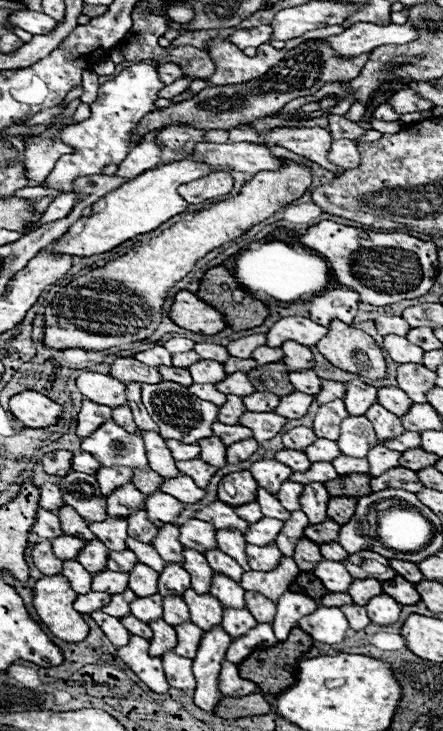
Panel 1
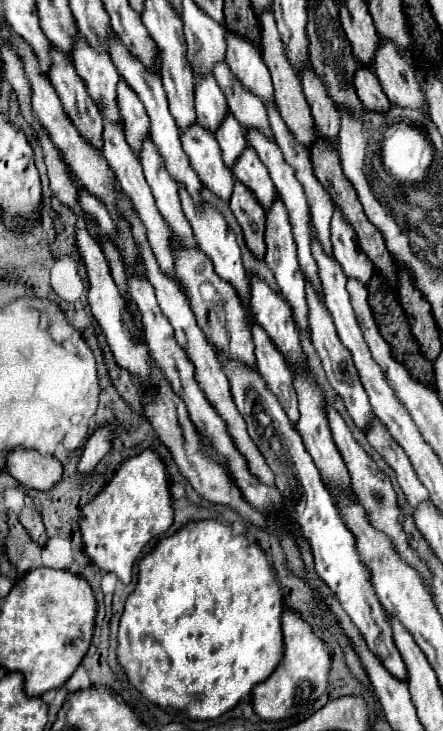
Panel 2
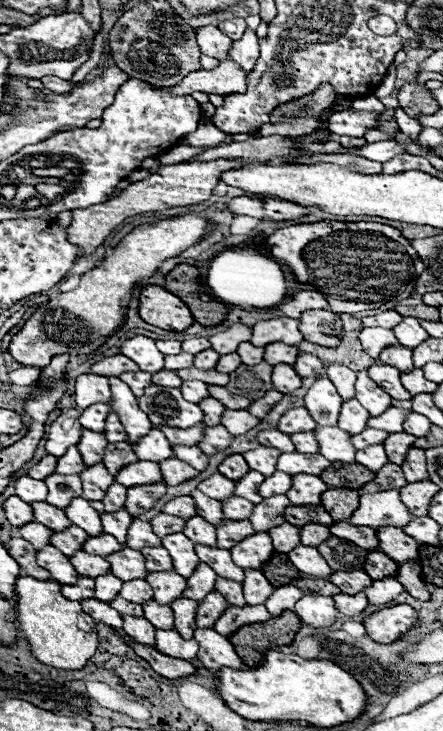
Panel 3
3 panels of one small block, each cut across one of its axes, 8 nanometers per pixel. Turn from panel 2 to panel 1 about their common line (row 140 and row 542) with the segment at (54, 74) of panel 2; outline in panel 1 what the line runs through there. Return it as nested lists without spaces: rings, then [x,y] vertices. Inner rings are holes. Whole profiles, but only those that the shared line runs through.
[[[92,540],[92,542],[88,542],[88,546],[84,546],[84,550],[76,556],[76,560],[78,560],[90,574],[98,574],[98,572],[106,570],[106,564],[108,564],[108,548],[106,548],[100,540]]]

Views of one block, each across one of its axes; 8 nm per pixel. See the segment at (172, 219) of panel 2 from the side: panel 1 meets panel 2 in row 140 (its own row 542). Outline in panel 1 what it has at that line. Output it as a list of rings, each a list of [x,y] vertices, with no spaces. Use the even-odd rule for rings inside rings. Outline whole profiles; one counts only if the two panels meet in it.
[[[138,510],[136,514],[128,516],[128,536],[150,544],[158,536],[158,528],[148,520],[146,510]]]

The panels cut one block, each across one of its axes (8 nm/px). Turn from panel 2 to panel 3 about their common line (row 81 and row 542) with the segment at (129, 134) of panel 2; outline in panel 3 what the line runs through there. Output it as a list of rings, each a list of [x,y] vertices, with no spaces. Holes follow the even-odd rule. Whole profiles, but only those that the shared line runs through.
[[[118,510],[118,512],[112,512],[112,514],[102,512],[100,520],[102,520],[102,528],[104,528],[106,534],[112,534],[120,544],[126,544],[128,526],[134,520],[126,510]]]

